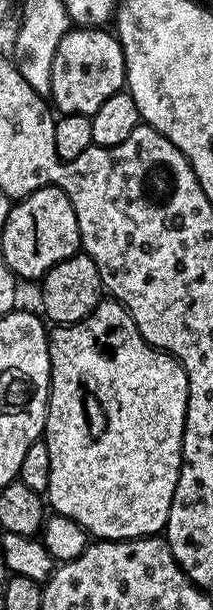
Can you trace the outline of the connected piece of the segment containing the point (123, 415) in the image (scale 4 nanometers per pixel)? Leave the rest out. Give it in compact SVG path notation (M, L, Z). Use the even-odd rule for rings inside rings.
M103 300L98 303L98 307L93 310L88 317L81 318L78 322L69 324L58 324L49 331L50 335L50 403L46 409L46 429L44 431L44 441L48 448L48 460L52 460L52 468L48 476L48 488L45 490L45 497L48 499L48 506L55 514L63 514L72 520L76 520L76 524L80 524L86 530L87 535L93 536L98 540L125 540L128 538L149 538L158 536L166 529L166 521L168 520L168 512L172 508L172 496L176 492L176 484L178 483L178 473L182 471L182 437L184 436L184 428L186 427L186 405L188 404L188 396L190 395L190 385L186 379L186 373L181 362L174 358L171 354L164 350L157 350L152 344L148 344L148 340L144 340L144 336L140 332L140 328L136 328L136 324L132 320L130 313L122 307L121 302L113 300Z

